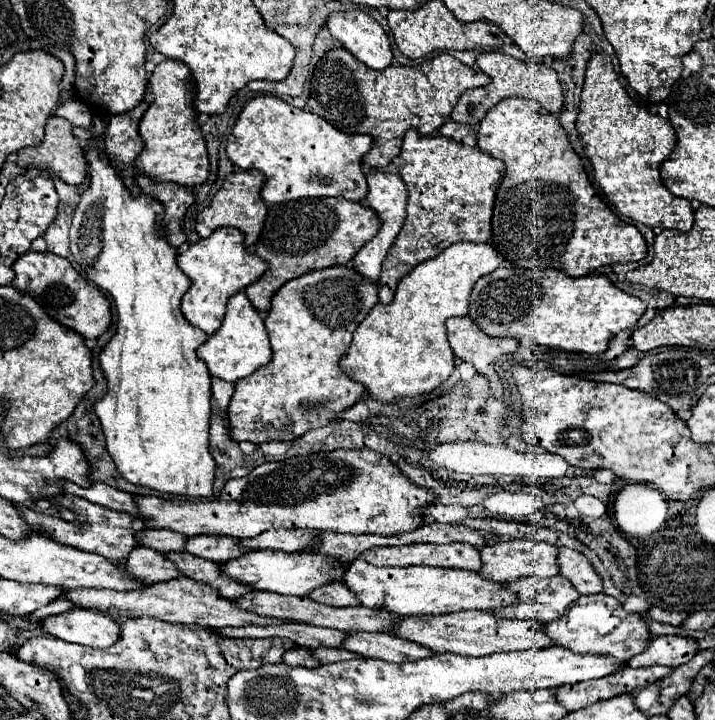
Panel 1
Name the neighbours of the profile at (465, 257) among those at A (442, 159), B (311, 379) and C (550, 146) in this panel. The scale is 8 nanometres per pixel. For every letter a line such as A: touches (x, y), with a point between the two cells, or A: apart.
A: touches (427, 260)
B: touches (348, 349)
C: touches (498, 251)

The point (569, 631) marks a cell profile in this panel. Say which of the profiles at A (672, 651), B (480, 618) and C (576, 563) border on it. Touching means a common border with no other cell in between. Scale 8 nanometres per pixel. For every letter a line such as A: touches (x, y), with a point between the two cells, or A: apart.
A: touches (642, 651)
B: touches (548, 635)
C: touches (591, 594)

